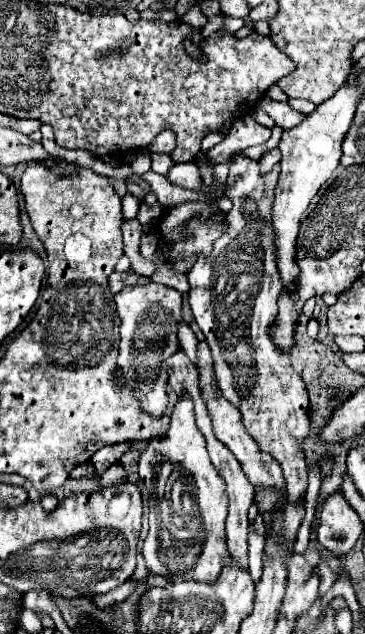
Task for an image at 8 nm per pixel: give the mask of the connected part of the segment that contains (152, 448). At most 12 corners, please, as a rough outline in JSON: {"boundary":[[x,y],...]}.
{"boundary":[[183,392],[139,458],[151,574],[213,582],[225,482]]}

